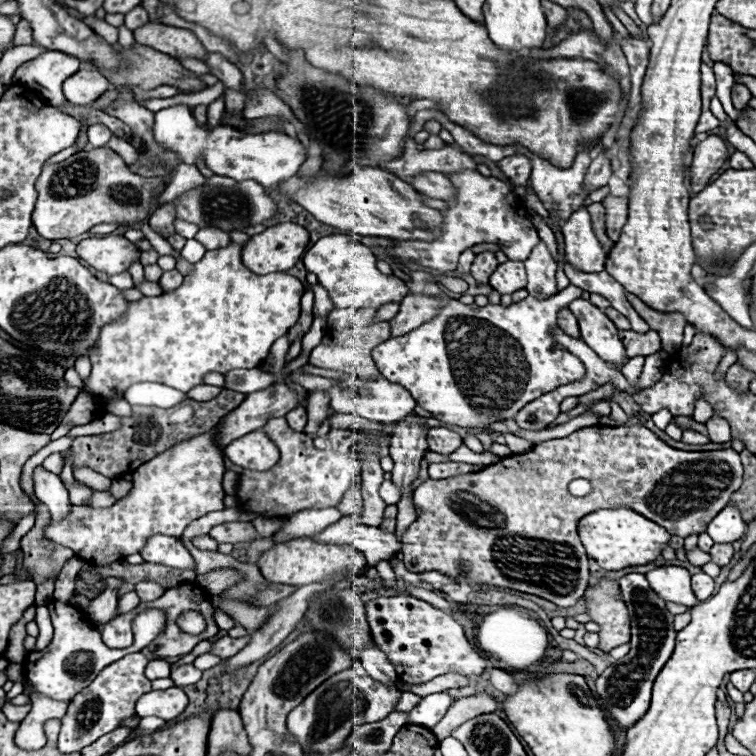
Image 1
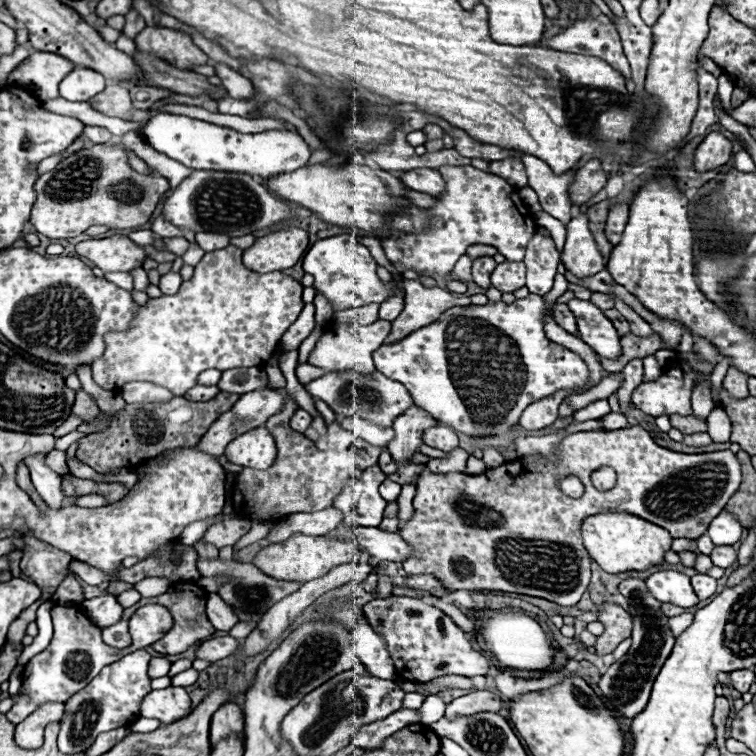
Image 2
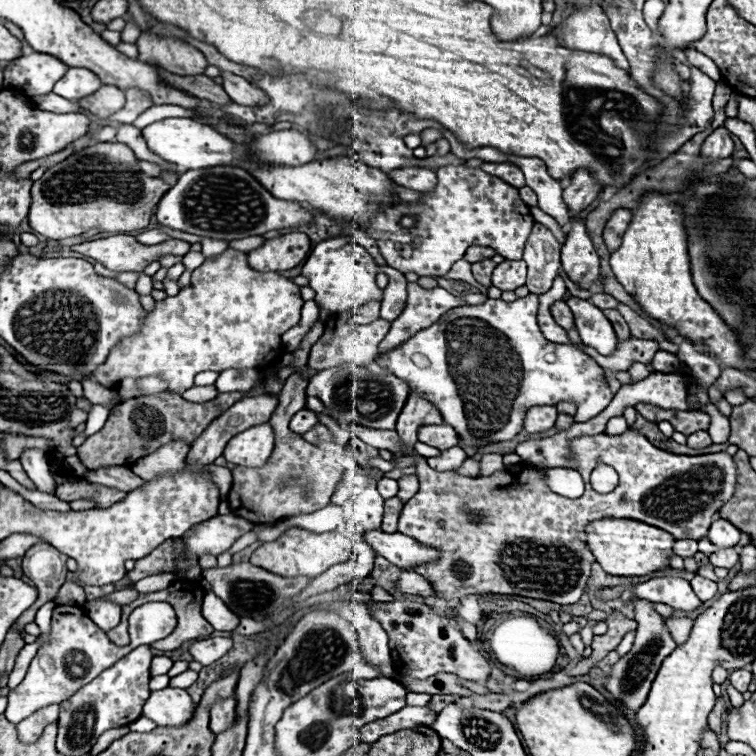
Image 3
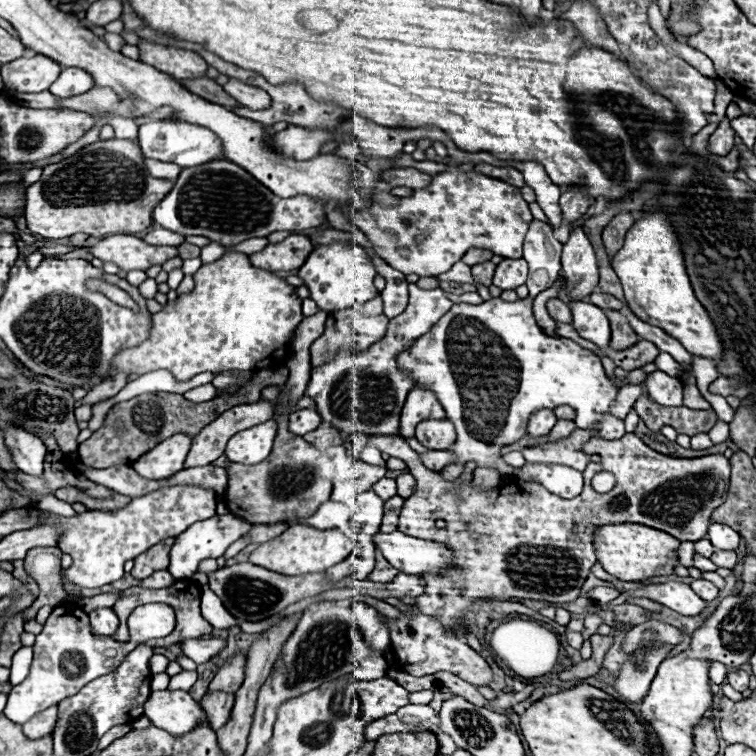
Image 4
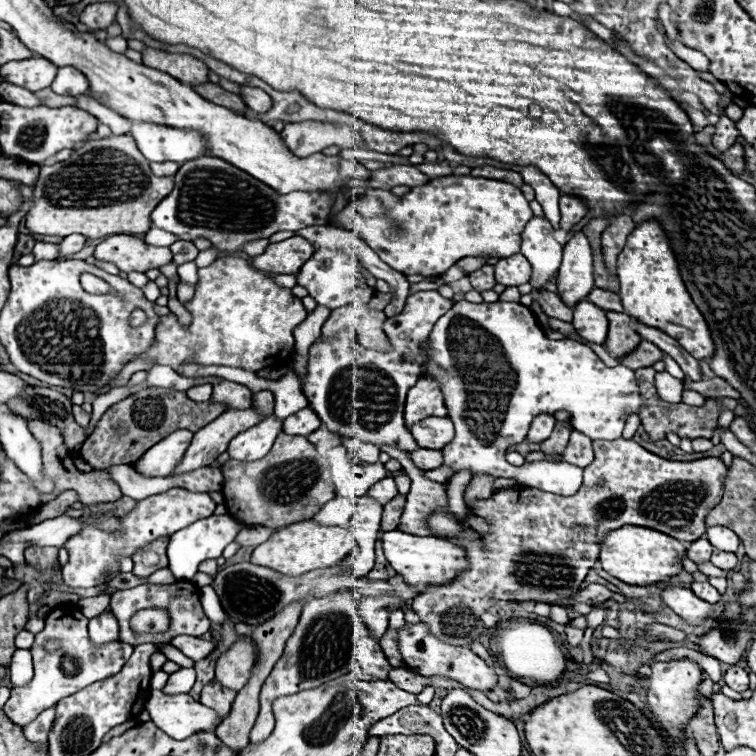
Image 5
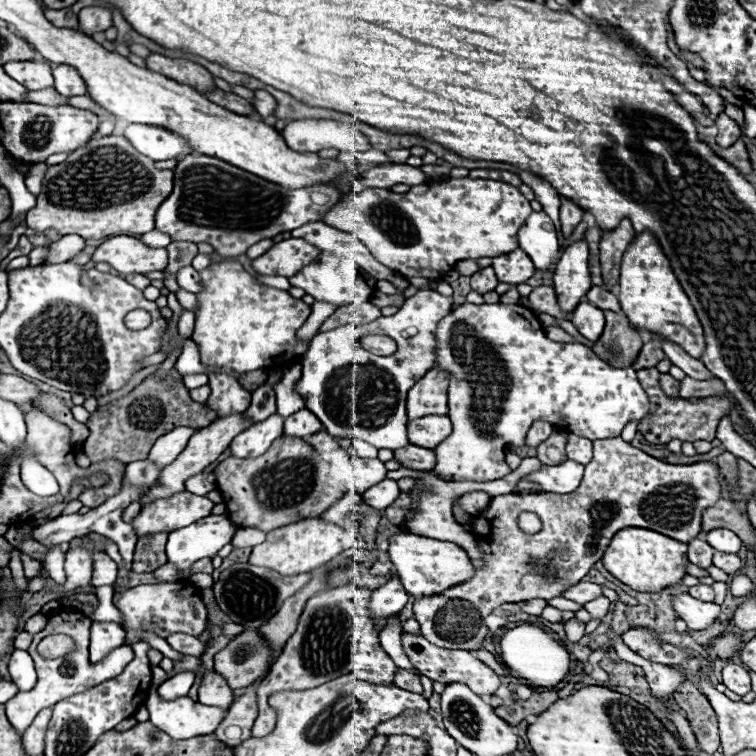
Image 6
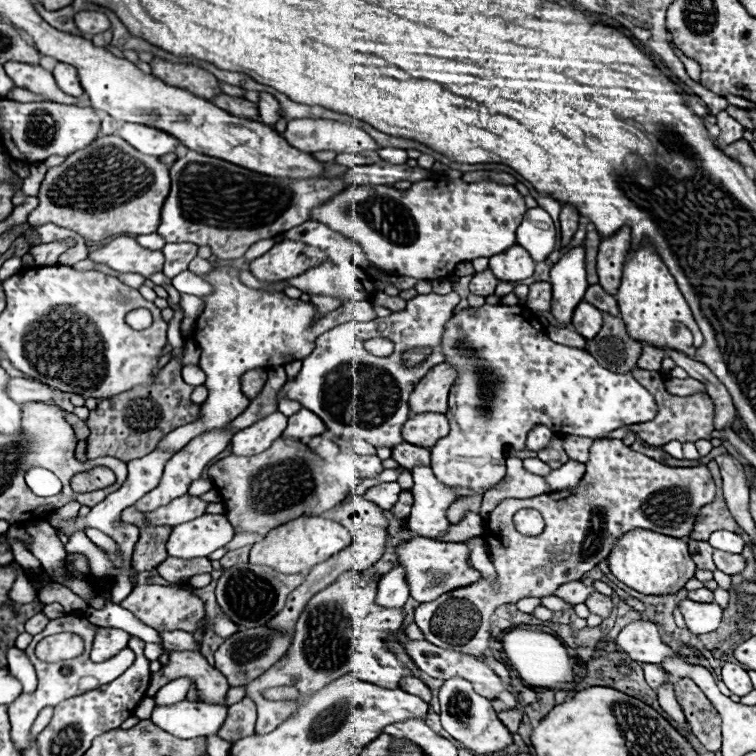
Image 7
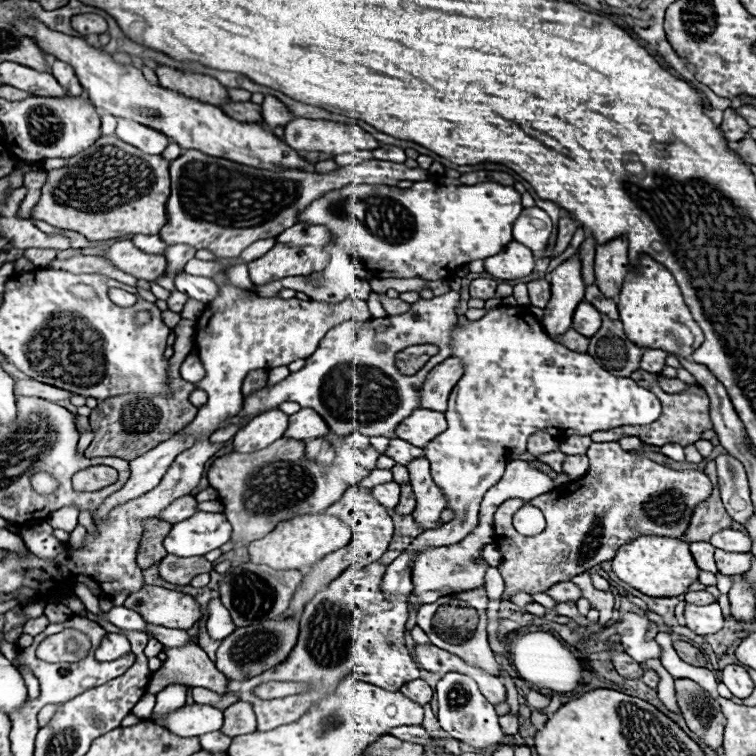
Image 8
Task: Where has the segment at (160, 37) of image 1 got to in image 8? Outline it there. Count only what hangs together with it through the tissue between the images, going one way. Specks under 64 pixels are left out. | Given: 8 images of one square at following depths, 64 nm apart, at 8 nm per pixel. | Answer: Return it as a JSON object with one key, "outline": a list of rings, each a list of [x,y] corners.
{"outline":[[[158,66],[156,76],[162,88],[176,90],[188,98],[194,98],[206,104],[214,104],[214,106],[228,100],[226,88],[220,86],[220,82],[216,82],[212,76],[196,74],[196,72],[182,72],[170,66]]]}

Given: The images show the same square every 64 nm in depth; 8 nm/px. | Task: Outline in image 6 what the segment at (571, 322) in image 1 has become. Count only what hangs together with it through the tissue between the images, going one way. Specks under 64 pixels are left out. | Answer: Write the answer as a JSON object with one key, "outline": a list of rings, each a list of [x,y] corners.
{"outline":[[[538,286],[538,288],[534,288],[528,298],[530,298],[530,308],[532,310],[538,310],[542,314],[550,314],[550,316],[560,318],[560,320],[570,320],[572,318],[570,312],[560,310],[560,306],[556,302],[554,288],[550,288],[550,286]]]}

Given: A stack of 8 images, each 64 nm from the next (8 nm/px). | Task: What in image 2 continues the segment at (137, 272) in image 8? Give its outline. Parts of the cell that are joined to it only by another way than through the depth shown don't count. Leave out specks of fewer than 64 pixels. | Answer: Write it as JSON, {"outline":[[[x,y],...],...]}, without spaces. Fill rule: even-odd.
{"outline":[[[110,236],[102,240],[84,240],[76,244],[76,254],[88,258],[104,272],[130,272],[142,266],[146,252],[128,236]],[[164,238],[164,246],[166,246],[166,250],[168,252],[174,252],[174,254],[184,254],[184,250],[188,248],[188,240],[184,240],[184,238]]]}

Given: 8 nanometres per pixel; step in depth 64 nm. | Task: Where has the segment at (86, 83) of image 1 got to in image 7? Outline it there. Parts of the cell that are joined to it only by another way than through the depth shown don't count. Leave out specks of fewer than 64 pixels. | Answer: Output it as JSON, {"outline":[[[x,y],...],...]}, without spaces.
{"outline":[[[56,64],[54,66],[54,78],[56,78],[56,84],[58,88],[68,94],[68,96],[82,96],[84,90],[80,86],[80,80],[76,78],[76,70],[72,70],[72,66],[64,66],[64,64]]]}

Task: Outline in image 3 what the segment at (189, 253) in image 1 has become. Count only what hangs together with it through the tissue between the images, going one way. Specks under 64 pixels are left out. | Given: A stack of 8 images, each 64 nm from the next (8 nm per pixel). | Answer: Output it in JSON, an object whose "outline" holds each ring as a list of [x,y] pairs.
{"outline":[[[188,252],[188,254],[184,256],[184,260],[182,260],[182,264],[186,266],[186,270],[198,268],[202,262],[204,262],[204,254],[202,254],[202,252]]]}

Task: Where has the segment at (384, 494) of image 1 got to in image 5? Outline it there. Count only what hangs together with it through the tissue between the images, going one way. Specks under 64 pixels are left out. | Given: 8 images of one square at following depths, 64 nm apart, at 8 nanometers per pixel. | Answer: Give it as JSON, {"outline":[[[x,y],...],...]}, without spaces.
{"outline":[[[382,478],[380,482],[376,482],[376,484],[368,490],[368,496],[376,498],[380,504],[390,502],[390,498],[394,498],[396,494],[398,494],[398,490],[396,490],[396,484],[394,484],[394,478]]]}

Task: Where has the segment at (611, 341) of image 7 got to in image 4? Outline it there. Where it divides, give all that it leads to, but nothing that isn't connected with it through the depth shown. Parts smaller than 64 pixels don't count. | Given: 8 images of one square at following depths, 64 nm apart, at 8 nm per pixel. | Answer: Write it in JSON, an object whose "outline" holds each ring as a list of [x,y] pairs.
{"outline":[[[604,310],[608,320],[610,320],[610,326],[612,326],[612,342],[610,346],[616,348],[616,350],[624,350],[632,344],[636,344],[640,338],[632,332],[632,328],[628,326],[628,320],[624,318],[624,314],[620,314],[618,310]]]}

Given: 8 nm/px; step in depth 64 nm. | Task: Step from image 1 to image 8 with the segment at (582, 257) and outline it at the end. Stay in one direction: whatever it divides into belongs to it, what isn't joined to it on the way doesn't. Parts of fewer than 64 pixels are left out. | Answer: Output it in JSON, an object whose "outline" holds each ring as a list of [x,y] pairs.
{"outline":[[[574,254],[558,268],[554,268],[550,274],[550,284],[552,298],[544,310],[546,318],[542,320],[542,326],[548,332],[548,336],[558,336],[570,328],[572,314],[584,298],[586,284],[582,282],[580,256]]]}

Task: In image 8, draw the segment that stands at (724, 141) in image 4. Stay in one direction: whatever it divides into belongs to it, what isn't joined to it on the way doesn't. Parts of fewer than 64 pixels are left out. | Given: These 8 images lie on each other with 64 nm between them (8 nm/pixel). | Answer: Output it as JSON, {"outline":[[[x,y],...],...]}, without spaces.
{"outline":[[[728,108],[728,110],[724,110],[724,118],[722,118],[722,124],[720,124],[720,130],[722,130],[722,134],[724,134],[724,138],[728,142],[740,142],[748,134],[750,126],[738,114],[734,114],[732,108]]]}

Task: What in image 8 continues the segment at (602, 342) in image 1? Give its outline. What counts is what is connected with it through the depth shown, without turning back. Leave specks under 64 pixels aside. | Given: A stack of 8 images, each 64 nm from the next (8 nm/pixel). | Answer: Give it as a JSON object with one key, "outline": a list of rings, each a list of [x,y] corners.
{"outline":[[[580,302],[576,312],[574,312],[574,320],[572,320],[572,328],[576,332],[580,332],[582,336],[592,336],[596,334],[596,330],[600,330],[600,322],[602,322],[602,314],[588,302]]]}

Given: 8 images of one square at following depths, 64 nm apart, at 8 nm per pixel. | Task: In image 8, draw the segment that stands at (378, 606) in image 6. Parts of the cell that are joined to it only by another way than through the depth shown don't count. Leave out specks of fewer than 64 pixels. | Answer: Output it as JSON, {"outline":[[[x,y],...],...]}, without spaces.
{"outline":[[[516,306],[516,308],[494,308],[488,310],[480,320],[466,322],[464,326],[456,324],[452,328],[452,358],[460,358],[464,364],[464,376],[458,380],[458,388],[452,388],[446,420],[448,430],[434,438],[428,446],[424,446],[424,454],[430,460],[430,472],[434,482],[444,490],[448,498],[448,508],[454,510],[454,520],[446,522],[438,530],[426,530],[422,532],[388,568],[382,578],[380,590],[386,596],[402,596],[406,598],[412,594],[412,580],[410,580],[410,568],[412,568],[412,552],[422,550],[426,546],[448,546],[464,540],[472,530],[478,526],[478,506],[484,498],[484,494],[502,478],[508,458],[514,454],[526,452],[528,438],[538,430],[554,432],[560,438],[566,436],[590,436],[598,430],[612,430],[618,426],[646,426],[652,424],[660,416],[660,400],[646,388],[638,386],[632,378],[614,376],[602,366],[596,364],[596,360],[590,354],[568,350],[562,344],[556,344],[542,328],[538,318],[530,312],[528,306]]]}

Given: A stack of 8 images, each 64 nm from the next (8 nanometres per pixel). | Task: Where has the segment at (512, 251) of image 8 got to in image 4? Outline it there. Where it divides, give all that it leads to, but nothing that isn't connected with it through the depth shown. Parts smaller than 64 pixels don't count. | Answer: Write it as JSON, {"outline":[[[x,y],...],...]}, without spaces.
{"outline":[[[524,258],[502,260],[494,272],[494,286],[502,290],[514,290],[526,284],[526,276],[528,276],[528,264],[524,262]]]}

